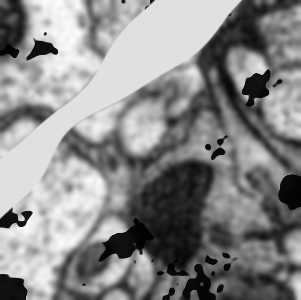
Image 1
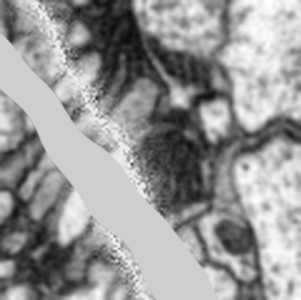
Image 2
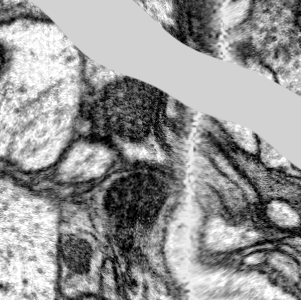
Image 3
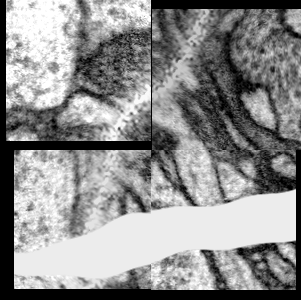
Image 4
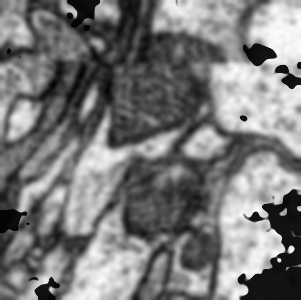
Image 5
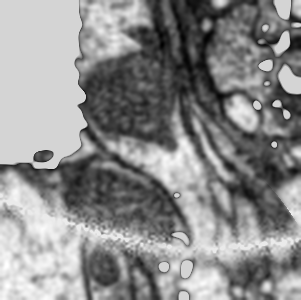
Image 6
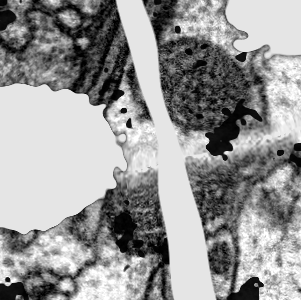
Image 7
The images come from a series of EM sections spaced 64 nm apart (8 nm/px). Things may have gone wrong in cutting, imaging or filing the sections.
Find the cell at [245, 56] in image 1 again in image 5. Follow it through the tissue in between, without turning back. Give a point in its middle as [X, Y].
[25, 114]

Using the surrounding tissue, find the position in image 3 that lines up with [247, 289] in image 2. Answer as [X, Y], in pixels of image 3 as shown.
[66, 299]

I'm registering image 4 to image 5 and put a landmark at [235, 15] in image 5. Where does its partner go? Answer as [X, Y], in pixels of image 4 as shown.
[81, 3]

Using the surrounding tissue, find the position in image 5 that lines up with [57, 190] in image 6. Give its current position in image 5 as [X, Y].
[221, 182]

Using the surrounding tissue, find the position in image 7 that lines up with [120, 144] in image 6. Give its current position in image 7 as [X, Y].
[194, 140]

